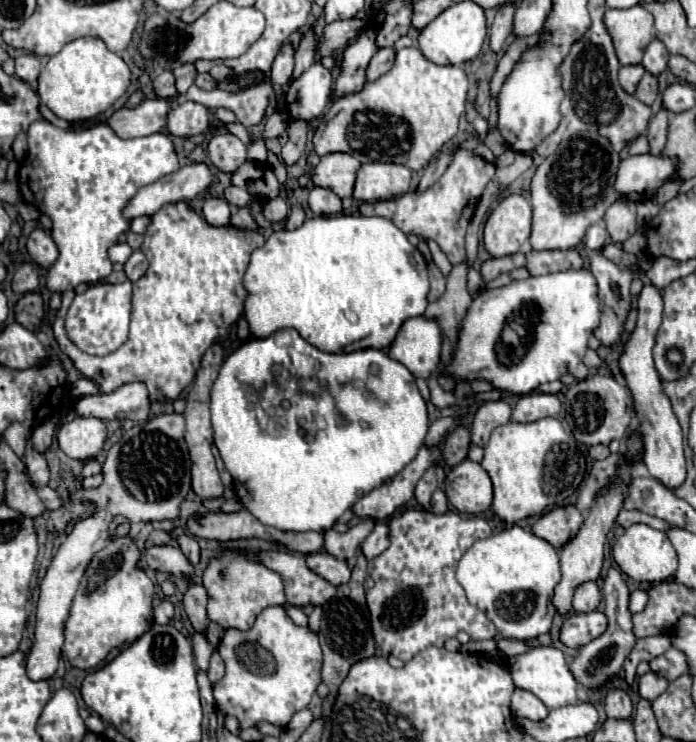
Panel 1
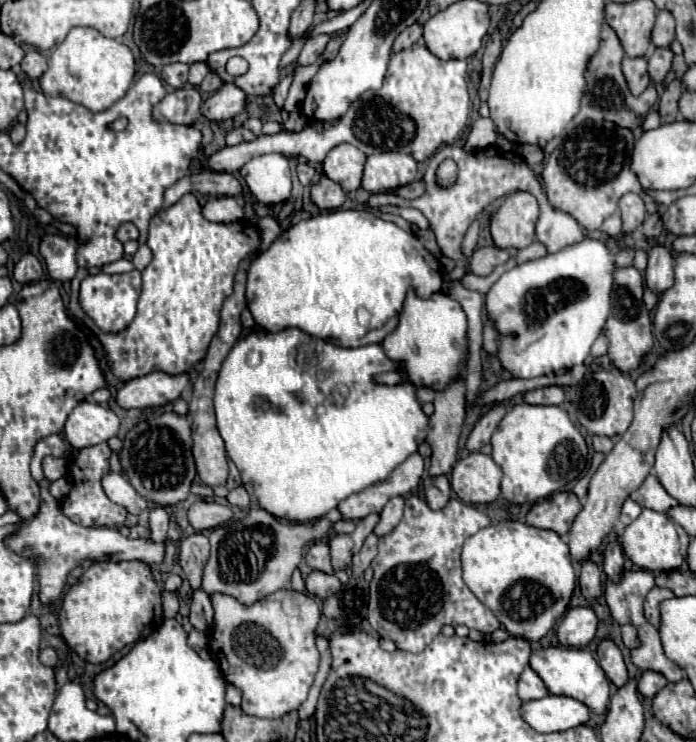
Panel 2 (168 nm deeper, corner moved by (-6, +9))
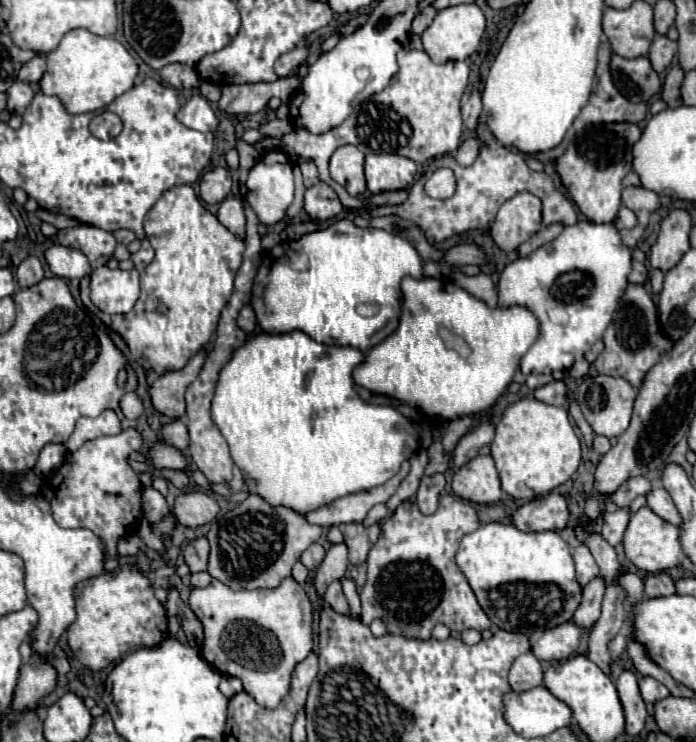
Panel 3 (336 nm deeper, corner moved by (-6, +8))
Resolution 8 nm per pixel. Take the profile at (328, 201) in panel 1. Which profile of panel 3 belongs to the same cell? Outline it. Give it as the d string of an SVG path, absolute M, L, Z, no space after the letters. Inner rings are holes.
M317 182L315 186L305 190L305 210L311 218L329 220L341 216L345 206L331 186L327 186L325 182Z

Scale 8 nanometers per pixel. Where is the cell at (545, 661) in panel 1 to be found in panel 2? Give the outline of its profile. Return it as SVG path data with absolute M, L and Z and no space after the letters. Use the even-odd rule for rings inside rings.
M547 647L541 651L533 651L531 669L543 679L547 691L551 695L567 695L581 703L585 703L593 713L601 715L609 705L609 681L605 671L593 659L589 651L573 649L573 647Z

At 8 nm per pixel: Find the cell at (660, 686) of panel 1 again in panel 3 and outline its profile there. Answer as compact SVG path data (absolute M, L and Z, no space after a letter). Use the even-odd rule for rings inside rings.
M643 676L639 680L639 688L641 688L641 696L645 702L657 702L657 700L663 700L669 696L669 690L651 676Z

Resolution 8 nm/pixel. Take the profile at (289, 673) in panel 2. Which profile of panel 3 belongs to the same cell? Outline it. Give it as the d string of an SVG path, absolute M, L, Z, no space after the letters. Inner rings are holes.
M285 578L279 588L273 590L231 590L221 582L211 582L207 588L193 588L189 606L205 628L205 644L201 654L215 670L225 676L235 676L243 682L245 692L263 708L273 710L291 690L291 674L299 662L303 662L313 650L313 606L305 590L293 580Z

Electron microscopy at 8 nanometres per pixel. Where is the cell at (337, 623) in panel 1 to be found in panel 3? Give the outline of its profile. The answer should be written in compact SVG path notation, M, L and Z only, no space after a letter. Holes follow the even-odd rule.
M341 524L339 528L345 534L345 544L349 546L349 562L351 564L365 562L371 546L379 538L379 526L363 528L361 524Z

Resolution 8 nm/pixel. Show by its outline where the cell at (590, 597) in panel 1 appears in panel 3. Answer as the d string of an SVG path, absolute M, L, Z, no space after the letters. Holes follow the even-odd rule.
M577 546L573 552L573 560L575 560L575 570L577 570L577 582L581 586L587 586L593 578L599 576L599 566L587 546Z

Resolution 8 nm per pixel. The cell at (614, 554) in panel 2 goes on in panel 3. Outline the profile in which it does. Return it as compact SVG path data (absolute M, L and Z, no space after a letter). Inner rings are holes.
M619 508L613 514L607 514L605 512L603 514L603 530L601 530L601 536L609 544L617 546L623 540L623 532L625 532L627 524L629 524L629 508Z

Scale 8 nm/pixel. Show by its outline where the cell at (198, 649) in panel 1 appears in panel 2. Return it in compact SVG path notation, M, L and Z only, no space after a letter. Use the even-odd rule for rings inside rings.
M199 587L193 591L193 601L191 601L191 623L199 631L209 631L211 621L213 621L213 607L209 601L209 595Z

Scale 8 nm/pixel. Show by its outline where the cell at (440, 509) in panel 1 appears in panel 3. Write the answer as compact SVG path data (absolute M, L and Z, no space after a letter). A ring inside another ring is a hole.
M423 476L421 478L421 486L417 490L417 506L423 514L435 514L437 506L439 506L439 496L441 496L441 488L437 486L433 476Z

